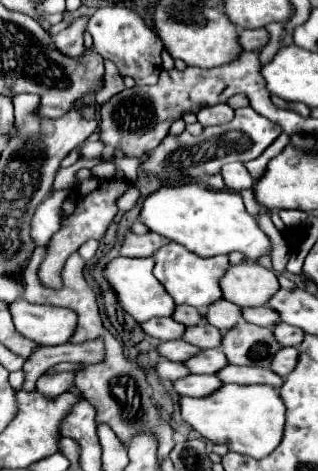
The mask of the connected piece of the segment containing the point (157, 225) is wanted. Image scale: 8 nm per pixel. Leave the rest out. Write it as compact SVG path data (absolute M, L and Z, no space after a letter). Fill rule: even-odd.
M195 182L161 186L153 194L149 194L141 206L141 222L151 232L173 240L199 256L229 254L233 250L239 250L247 258L257 260L259 256L269 254L271 250L269 238L261 232L257 220L247 214L243 200L237 192L213 190Z

